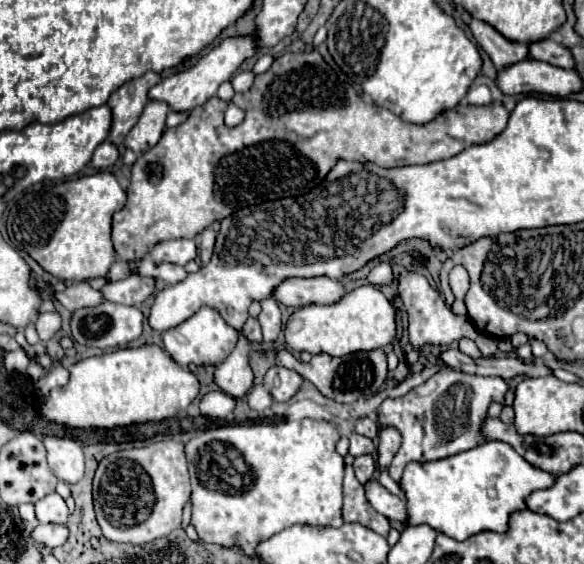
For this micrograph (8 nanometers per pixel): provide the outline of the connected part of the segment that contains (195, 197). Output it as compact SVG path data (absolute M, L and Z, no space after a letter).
M317 51L279 55L267 73L257 75L249 91L235 93L233 103L245 111L245 121L235 129L227 129L223 123L227 103L219 97L211 97L207 103L203 103L203 107L195 107L185 123L167 129L161 141L133 163L127 203L113 215L111 231L113 247L121 261L141 261L147 251L151 251L151 247L155 247L155 243L159 241L195 237L207 225L213 225L217 221L217 213L221 221L237 209L259 203L259 193L261 201L279 199L281 195L305 195L307 191L311 191L311 187L323 183L327 171L331 171L331 167L335 167L339 159L379 163L387 169L433 163L449 159L471 145L489 143L491 139L495 139L495 135L503 133L509 119L509 111L501 103L489 103L483 107L457 105L455 109L439 115L425 125L407 123L389 109L365 103L349 83L339 81L335 71L323 61Z

